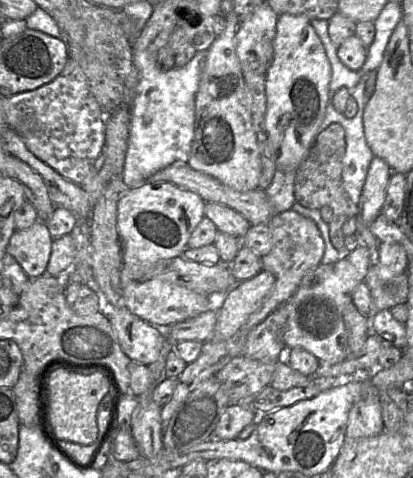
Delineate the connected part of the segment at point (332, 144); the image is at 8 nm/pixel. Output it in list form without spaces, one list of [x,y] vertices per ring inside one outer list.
[[[332,123],[321,131],[308,156],[296,170],[295,199],[296,202],[309,209],[320,210],[323,206],[329,206],[333,210],[333,217],[329,223],[329,238],[337,251],[346,254],[342,226],[351,217],[357,217],[359,207],[348,196],[343,187],[342,168],[343,158],[346,152],[345,130],[338,123]]]

